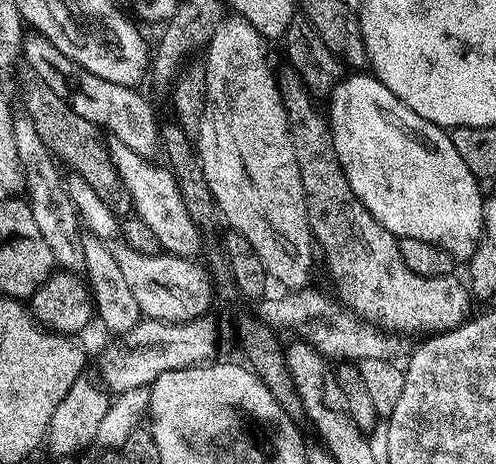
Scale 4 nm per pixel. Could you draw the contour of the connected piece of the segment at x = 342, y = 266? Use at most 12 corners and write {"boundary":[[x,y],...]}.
{"boundary":[[292,68],[275,79],[309,231],[359,317],[444,332],[470,313],[457,276],[399,256],[351,192],[329,119]]}

